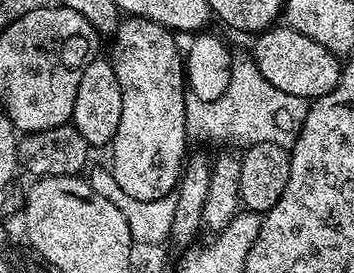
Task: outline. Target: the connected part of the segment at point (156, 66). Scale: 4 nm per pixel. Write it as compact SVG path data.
M130 16L128 22L119 23L117 32L113 33L114 49L108 53L108 59L116 70L116 78L122 87L122 113L120 114L120 127L116 130L112 141L112 149L114 148L114 164L112 163L112 171L114 181L118 184L118 191L128 194L128 198L136 198L140 202L152 202L159 200L165 196L171 195L177 189L179 180L182 179L182 170L188 159L188 151L186 152L186 144L188 145L188 137L186 134L186 97L187 89L184 87L184 56L180 51L178 53L178 44L174 41L175 33L162 24L155 24L151 20L146 20L140 16Z

